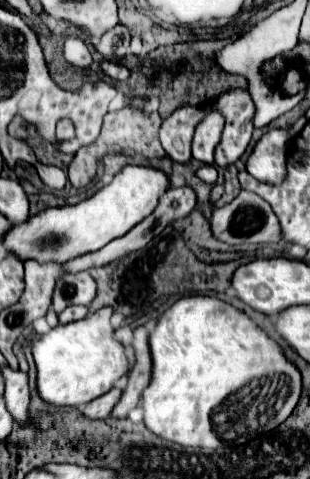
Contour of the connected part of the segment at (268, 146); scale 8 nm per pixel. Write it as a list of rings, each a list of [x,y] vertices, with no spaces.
[[[286,130],[266,132],[248,156],[246,170],[260,182],[280,184],[286,174],[286,148],[290,136]]]

